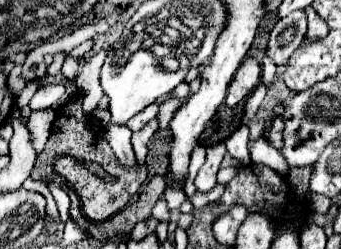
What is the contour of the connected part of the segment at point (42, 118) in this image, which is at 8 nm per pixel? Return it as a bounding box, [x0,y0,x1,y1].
[27,109,55,155]

